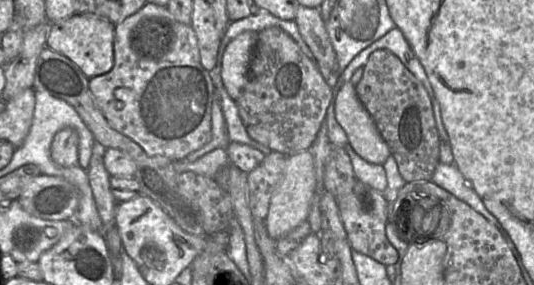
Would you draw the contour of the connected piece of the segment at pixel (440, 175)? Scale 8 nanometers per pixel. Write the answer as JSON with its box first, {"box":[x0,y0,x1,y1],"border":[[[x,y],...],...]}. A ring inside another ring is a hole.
{"box":[431,162,509,241],"border":[[[439,162],[431,180],[483,215],[491,224],[498,228],[505,240],[509,241],[507,231],[497,218],[487,210],[482,199],[471,187],[456,165]]]}

